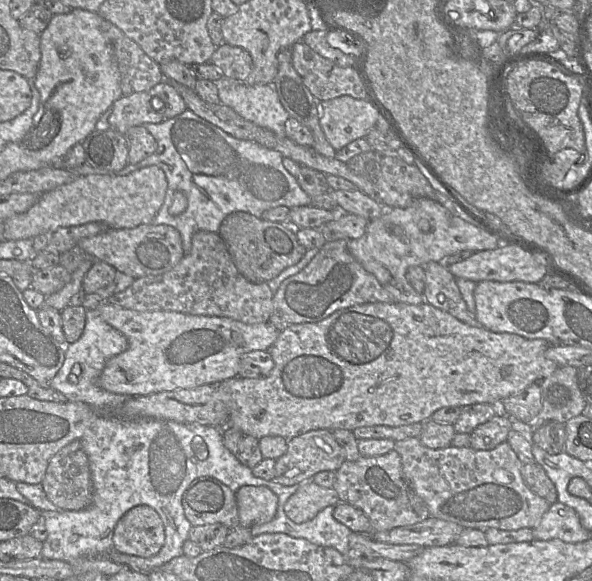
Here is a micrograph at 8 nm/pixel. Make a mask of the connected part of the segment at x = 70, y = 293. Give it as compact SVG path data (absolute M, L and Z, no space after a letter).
M86 257L78 268L71 273L69 282L61 290L46 297L44 305L57 309L58 311L63 310L68 305L81 305L84 297L82 280L92 263L93 259Z

